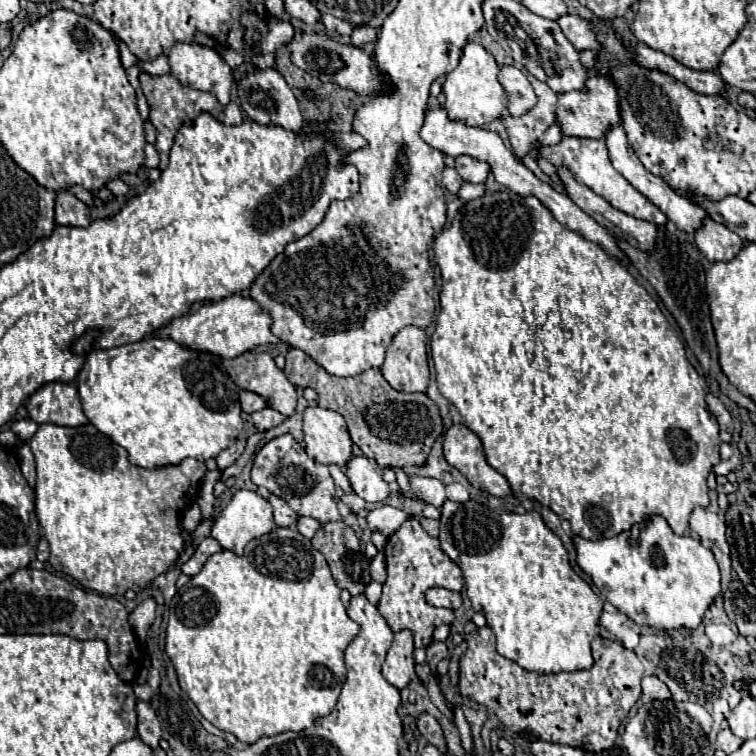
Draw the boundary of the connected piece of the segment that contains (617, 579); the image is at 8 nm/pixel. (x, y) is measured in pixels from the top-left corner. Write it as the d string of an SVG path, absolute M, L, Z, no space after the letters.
M660 515L650 517L648 521L634 525L630 531L622 531L616 537L588 541L582 537L574 539L578 551L578 565L584 573L588 573L598 587L600 595L610 601L618 611L622 611L628 619L644 627L656 629L696 629L702 623L706 609L720 597L720 569L710 549L702 547L700 541L690 535L676 535L668 521Z

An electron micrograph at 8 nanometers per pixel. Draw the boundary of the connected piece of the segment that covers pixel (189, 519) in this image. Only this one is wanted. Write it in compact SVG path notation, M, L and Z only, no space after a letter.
M192 505L192 507L188 507L188 509L184 511L182 529L184 529L186 533L192 533L192 531L198 527L198 523L200 523L200 509L198 509L198 505Z

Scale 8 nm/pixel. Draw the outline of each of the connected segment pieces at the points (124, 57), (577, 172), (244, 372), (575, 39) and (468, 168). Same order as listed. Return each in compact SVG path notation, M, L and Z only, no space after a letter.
M116 39L116 41L118 41L118 51L120 51L122 67L124 67L124 69L130 69L132 65L136 65L136 63L138 63L138 57L130 53L130 49L126 47L126 43L124 43L124 41L120 41L120 39Z
M564 137L554 147L540 147L540 155L544 159L548 159L554 167L566 167L578 183L586 185L596 195L604 197L612 207L616 207L636 219L644 219L644 221L650 221L656 225L664 225L668 221L666 215L658 207L654 207L642 193L638 193L634 187L630 187L630 183L626 183L626 179L622 179L622 175L618 175L618 171L614 171L610 159L606 159L606 143L602 143L602 139Z
M242 353L240 357L226 359L224 367L230 379L246 391L262 395L268 405L282 415L294 415L296 411L296 387L288 381L268 353Z
M562 15L558 19L558 25L562 29L562 33L566 35L566 39L578 49L578 51L586 51L586 49L594 49L598 47L598 41L594 39L594 31L590 31L590 23L578 15Z
M458 155L456 157L456 171L468 183L484 183L490 173L490 167L470 155Z

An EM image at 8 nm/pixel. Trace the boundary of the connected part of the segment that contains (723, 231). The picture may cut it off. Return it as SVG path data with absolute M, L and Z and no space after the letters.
M712 219L704 221L704 229L696 231L694 239L696 239L698 249L706 255L706 259L710 263L734 259L734 255L744 245L744 241L734 231L726 229L724 225L720 225Z

